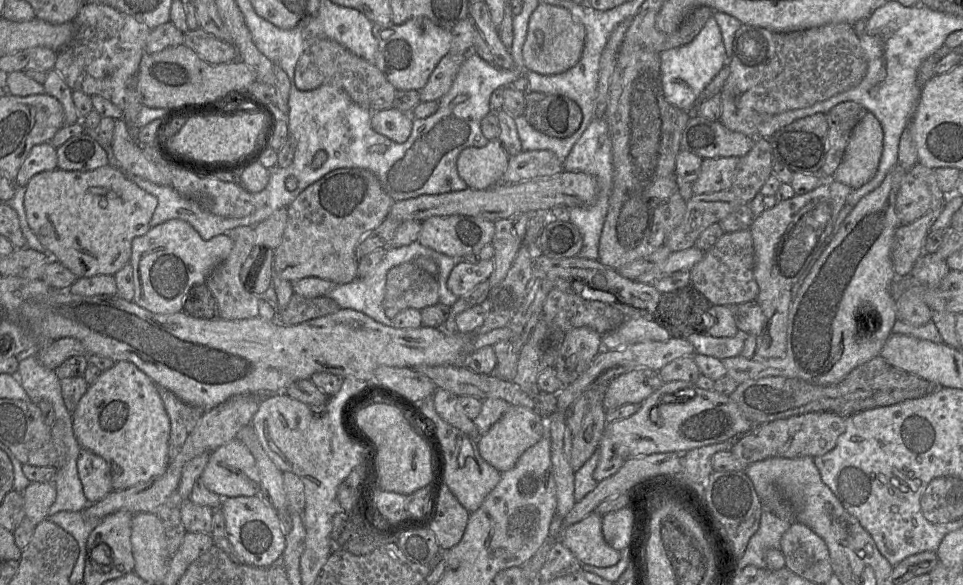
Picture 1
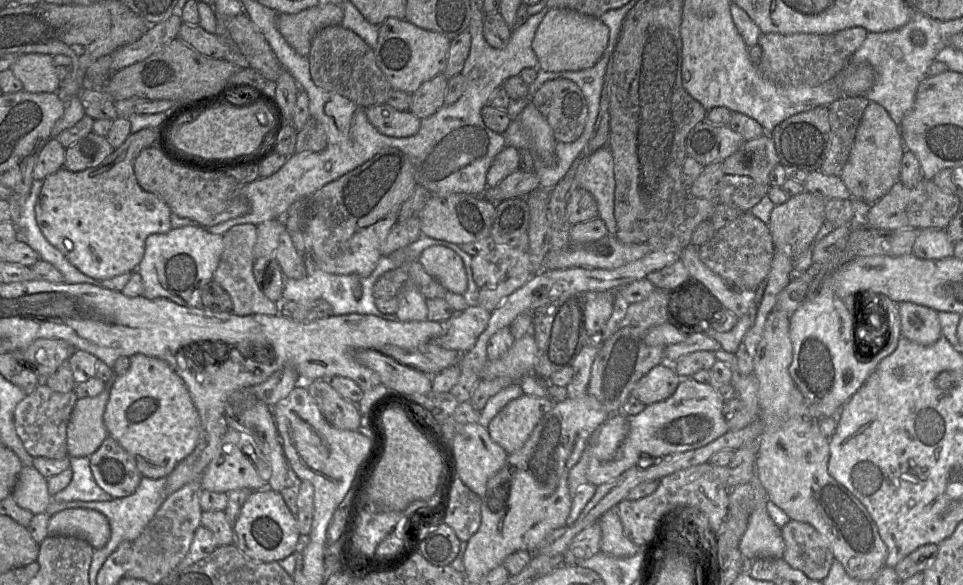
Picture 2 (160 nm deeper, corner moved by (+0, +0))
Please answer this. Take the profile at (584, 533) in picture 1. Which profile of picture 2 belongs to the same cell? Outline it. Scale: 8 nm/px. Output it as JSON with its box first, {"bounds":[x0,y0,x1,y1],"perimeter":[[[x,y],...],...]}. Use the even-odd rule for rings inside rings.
{"bounds":[599,506,641,558],"perimeter":[[[617,506],[608,510],[599,519],[601,526],[600,551],[619,558],[634,556],[641,549],[624,533]]]}

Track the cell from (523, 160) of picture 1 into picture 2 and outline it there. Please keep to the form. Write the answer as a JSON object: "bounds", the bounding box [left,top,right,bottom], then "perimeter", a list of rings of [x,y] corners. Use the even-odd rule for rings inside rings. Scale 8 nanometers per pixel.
{"bounds":[483,168,539,204],"perimeter":[[[521,168],[514,171],[494,187],[487,187],[483,198],[496,204],[514,197],[526,197],[539,187],[535,171],[524,171]]]}

